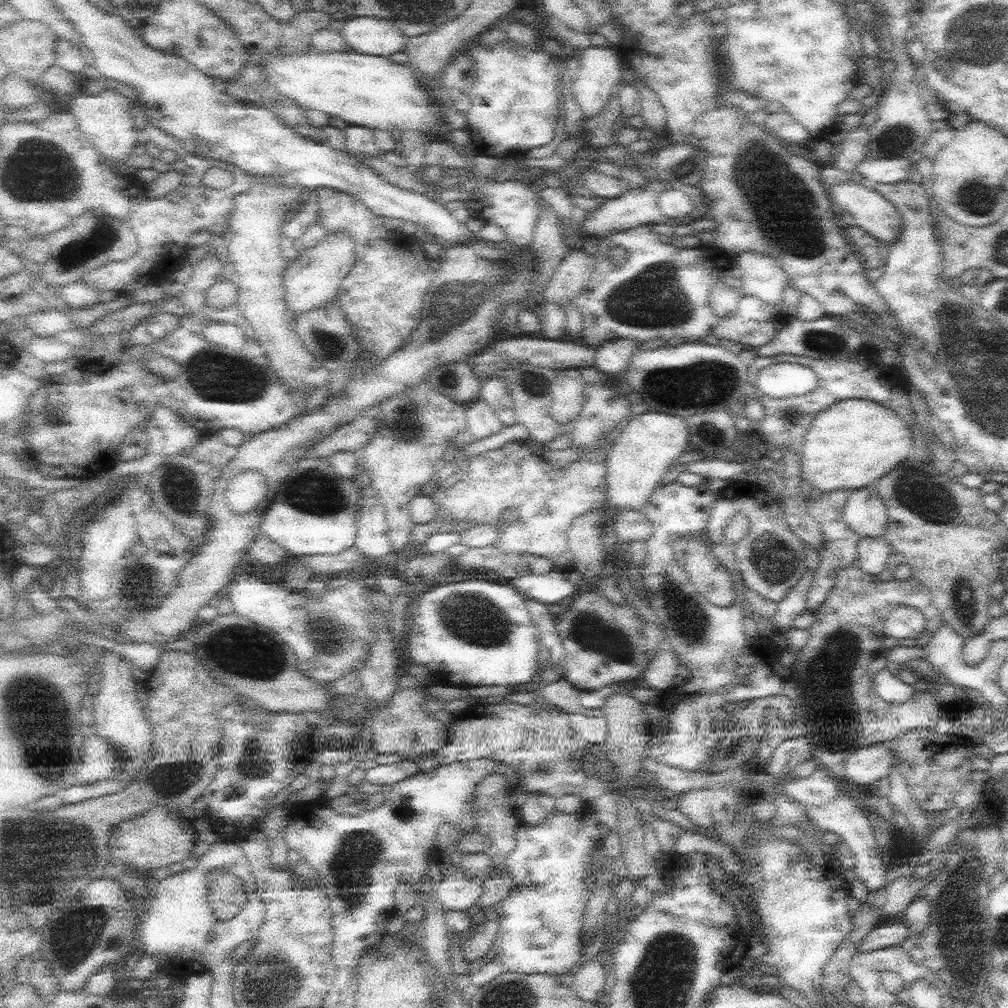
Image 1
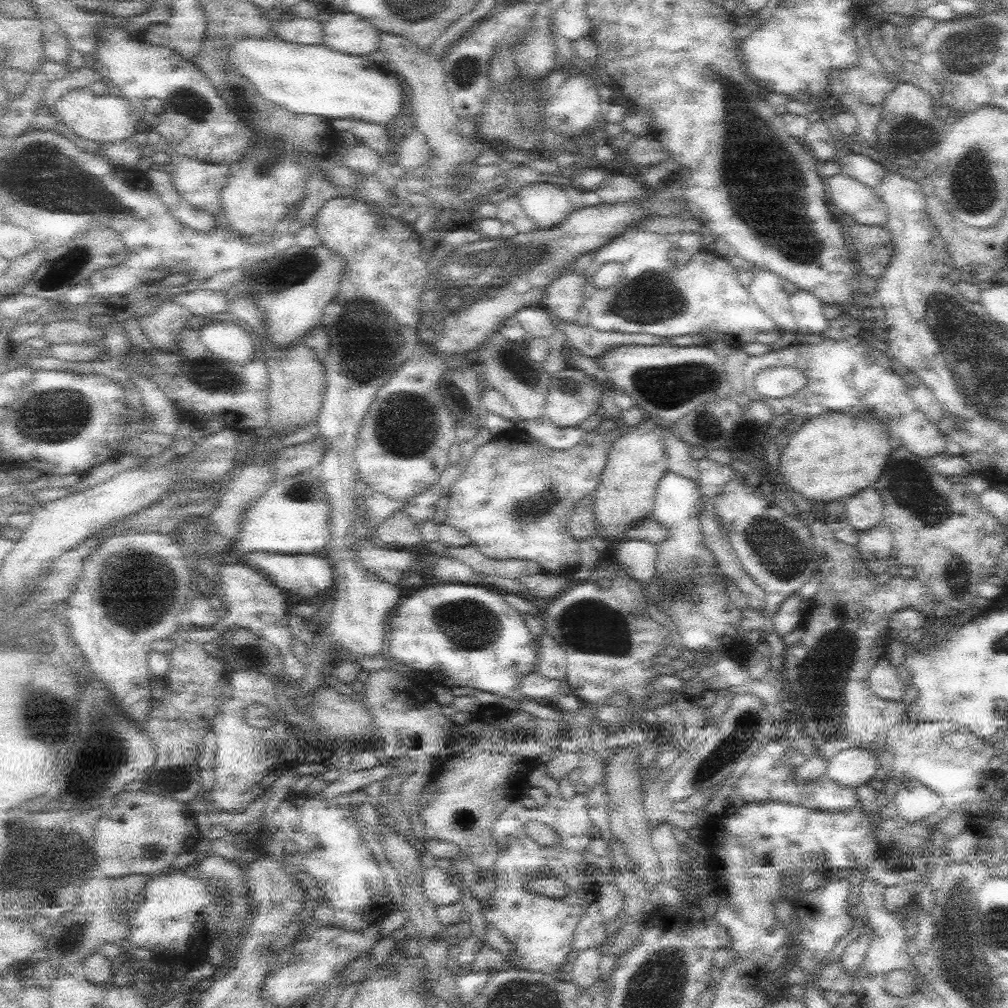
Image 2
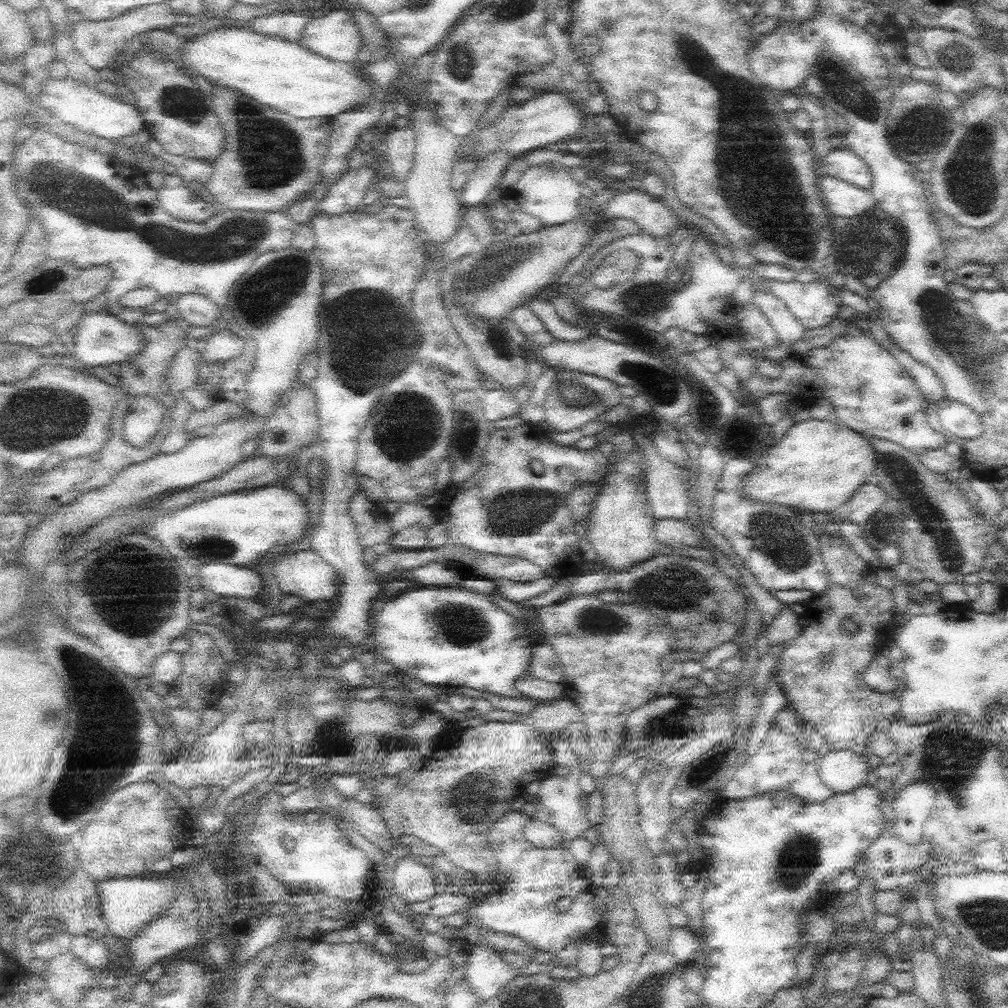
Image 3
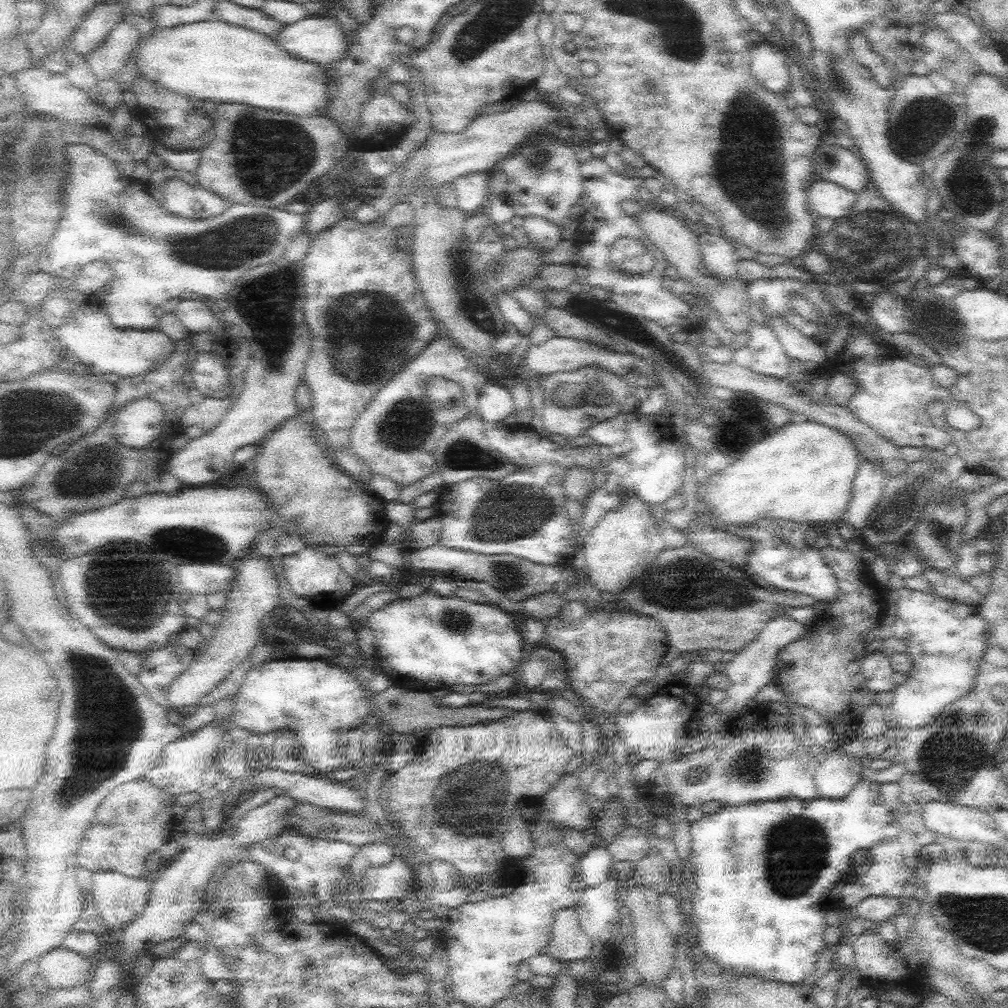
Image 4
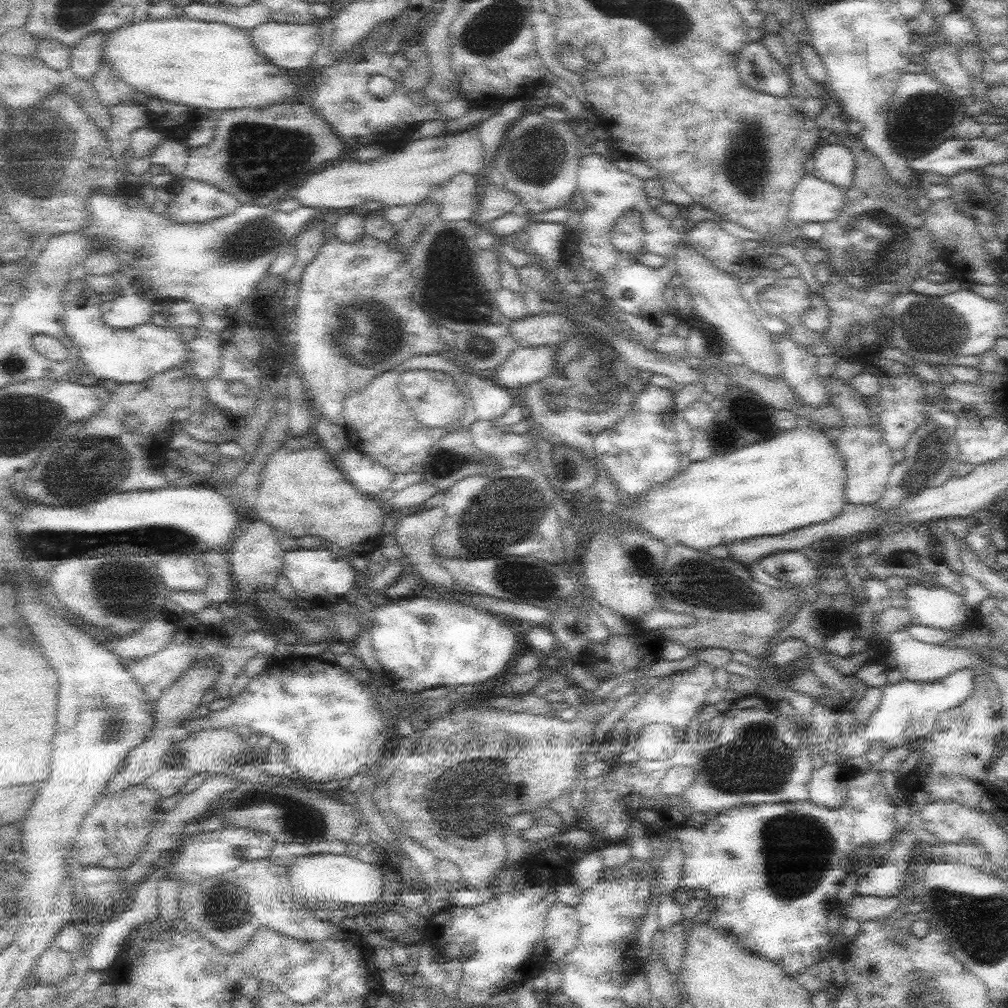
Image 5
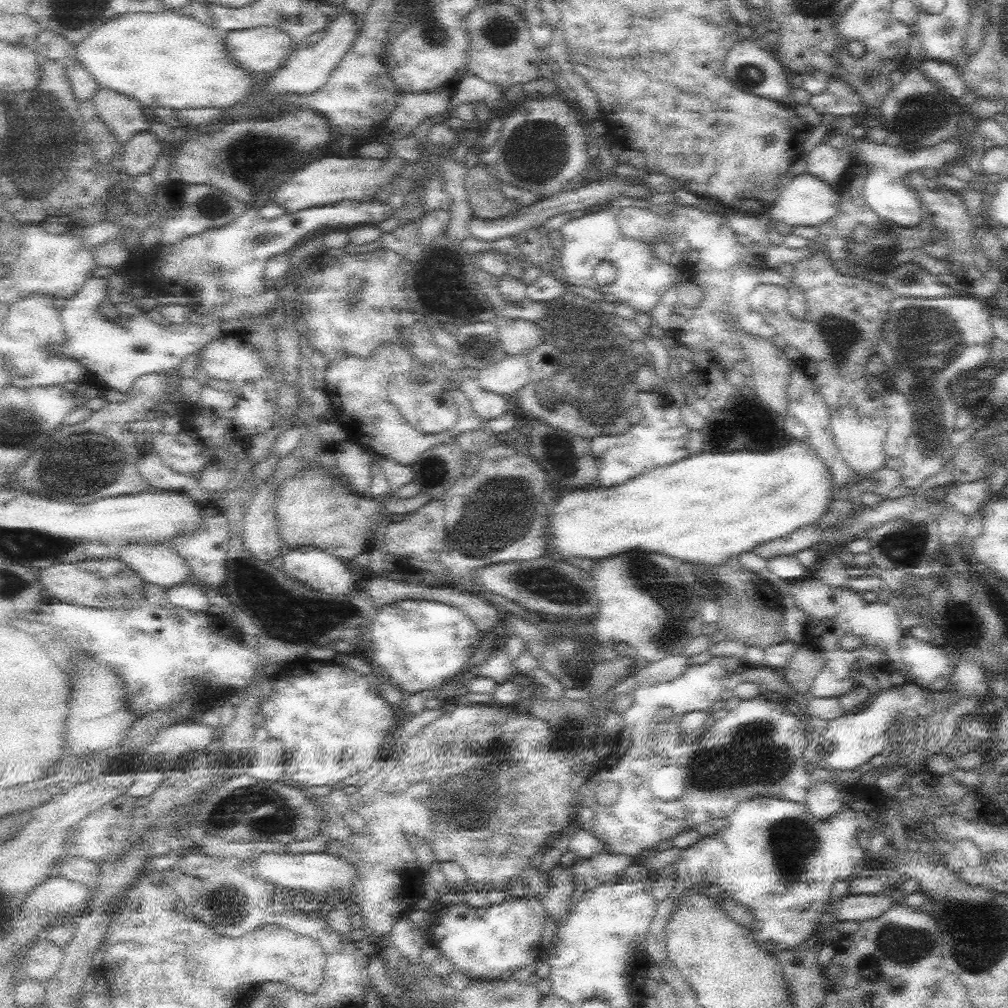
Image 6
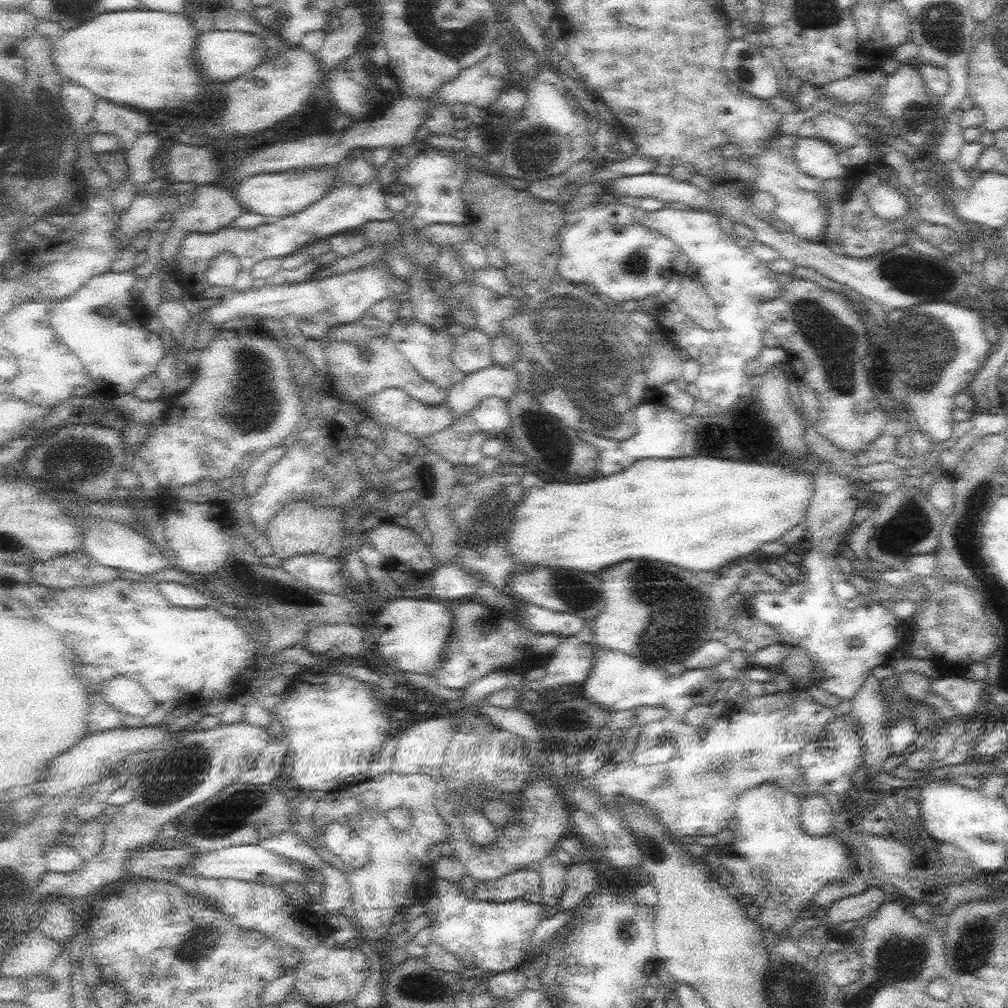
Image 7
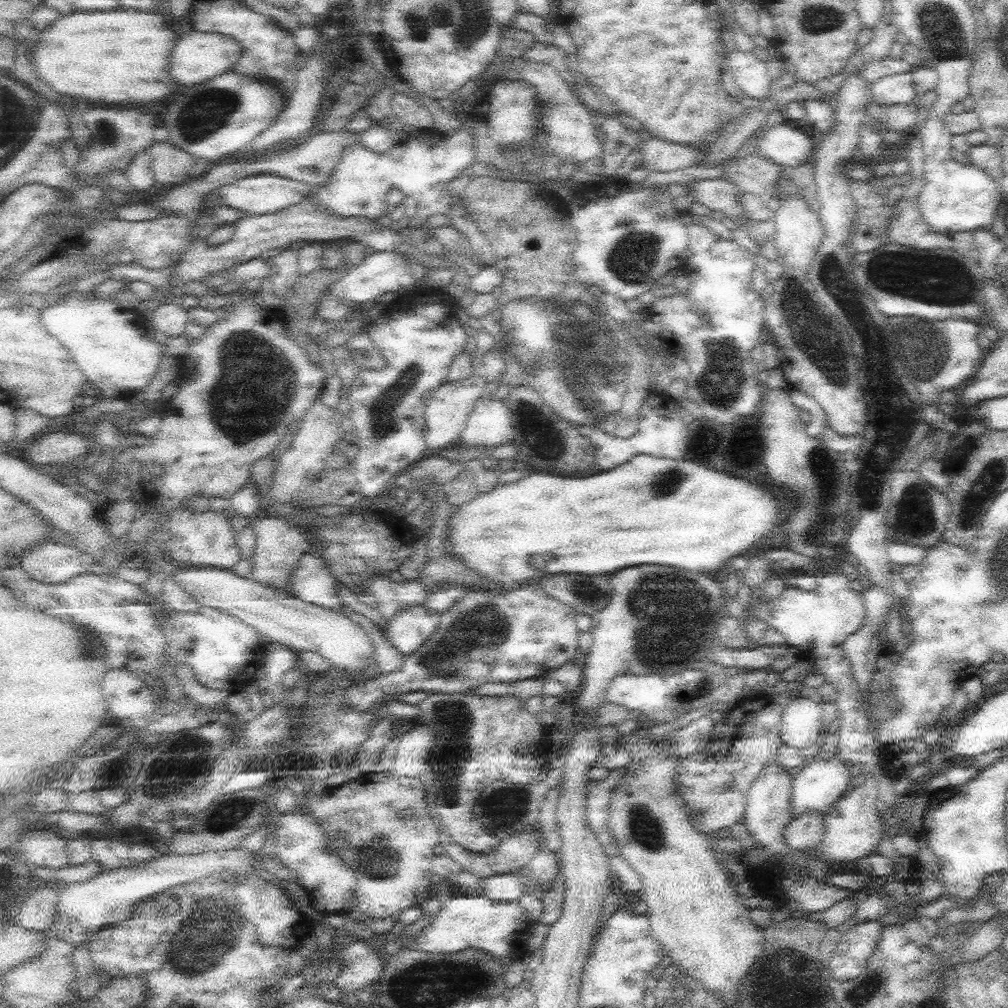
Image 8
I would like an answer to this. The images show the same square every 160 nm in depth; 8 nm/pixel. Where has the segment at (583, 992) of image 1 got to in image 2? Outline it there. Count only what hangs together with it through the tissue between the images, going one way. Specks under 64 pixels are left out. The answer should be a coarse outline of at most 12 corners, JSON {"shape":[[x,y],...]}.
{"shape":[[593,947],[576,956],[568,969],[578,987],[601,980],[603,954]]}

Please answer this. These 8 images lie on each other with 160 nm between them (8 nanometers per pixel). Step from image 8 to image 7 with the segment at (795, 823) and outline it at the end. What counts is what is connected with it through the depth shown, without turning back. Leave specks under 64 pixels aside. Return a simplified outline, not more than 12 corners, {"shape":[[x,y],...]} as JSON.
{"shape":[[823,795],[801,801],[801,821],[811,835],[833,830],[836,814]]}

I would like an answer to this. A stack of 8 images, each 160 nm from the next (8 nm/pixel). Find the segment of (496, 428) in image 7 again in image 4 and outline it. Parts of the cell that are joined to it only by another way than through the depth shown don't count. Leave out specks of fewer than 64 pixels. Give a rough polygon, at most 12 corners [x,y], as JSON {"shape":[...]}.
{"shape":[[488,382],[477,409],[487,426],[515,412],[507,386]]}

